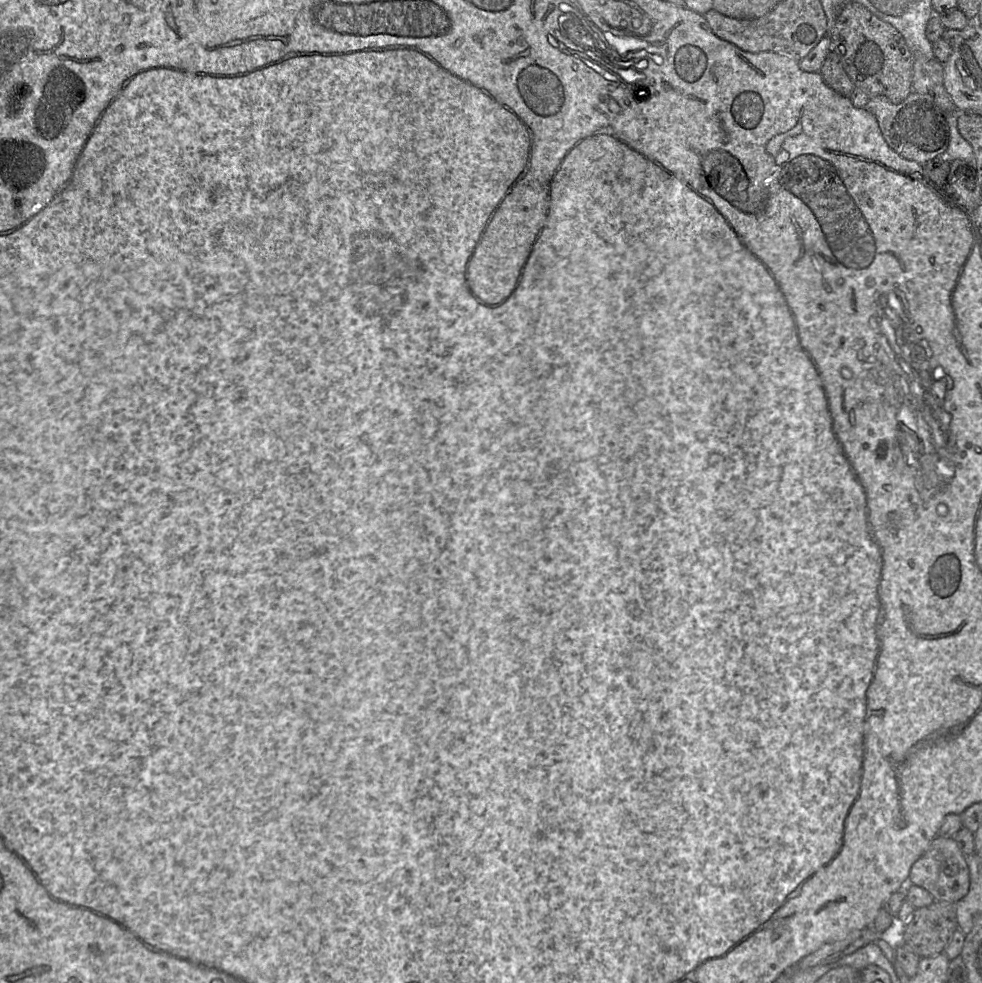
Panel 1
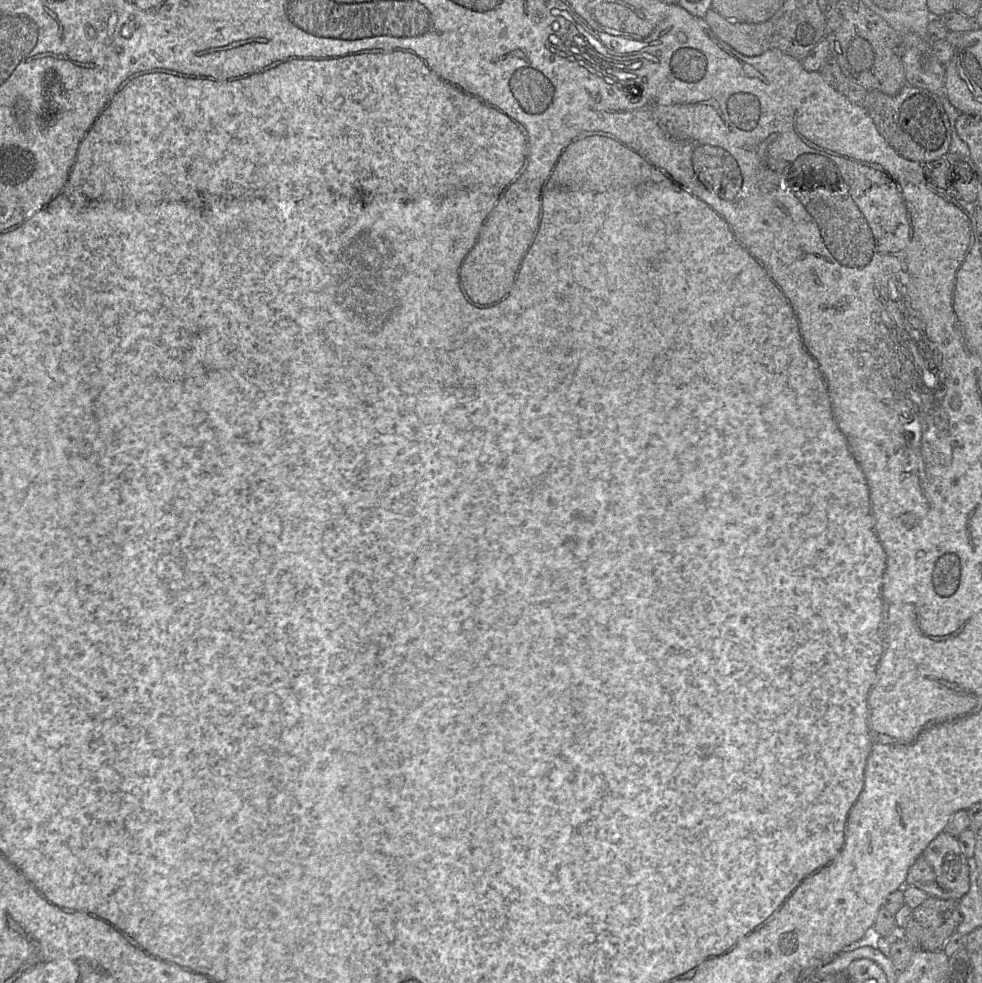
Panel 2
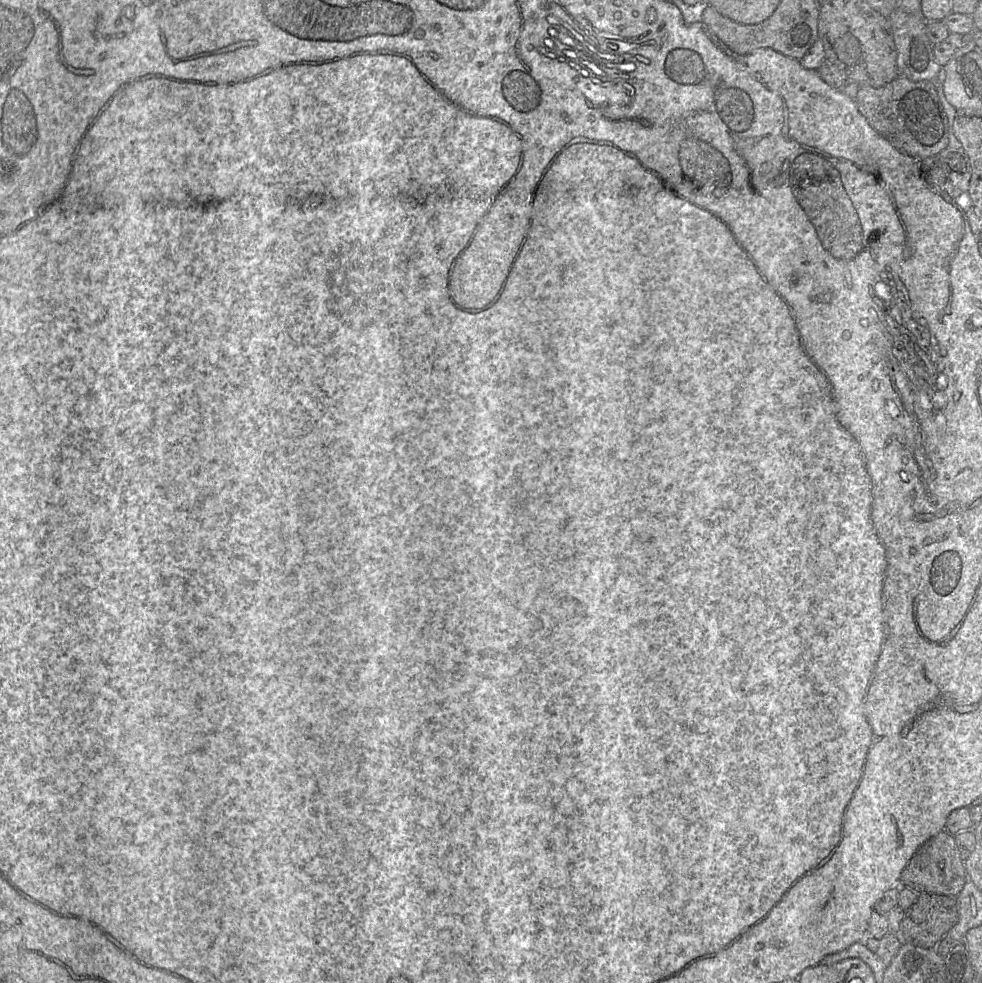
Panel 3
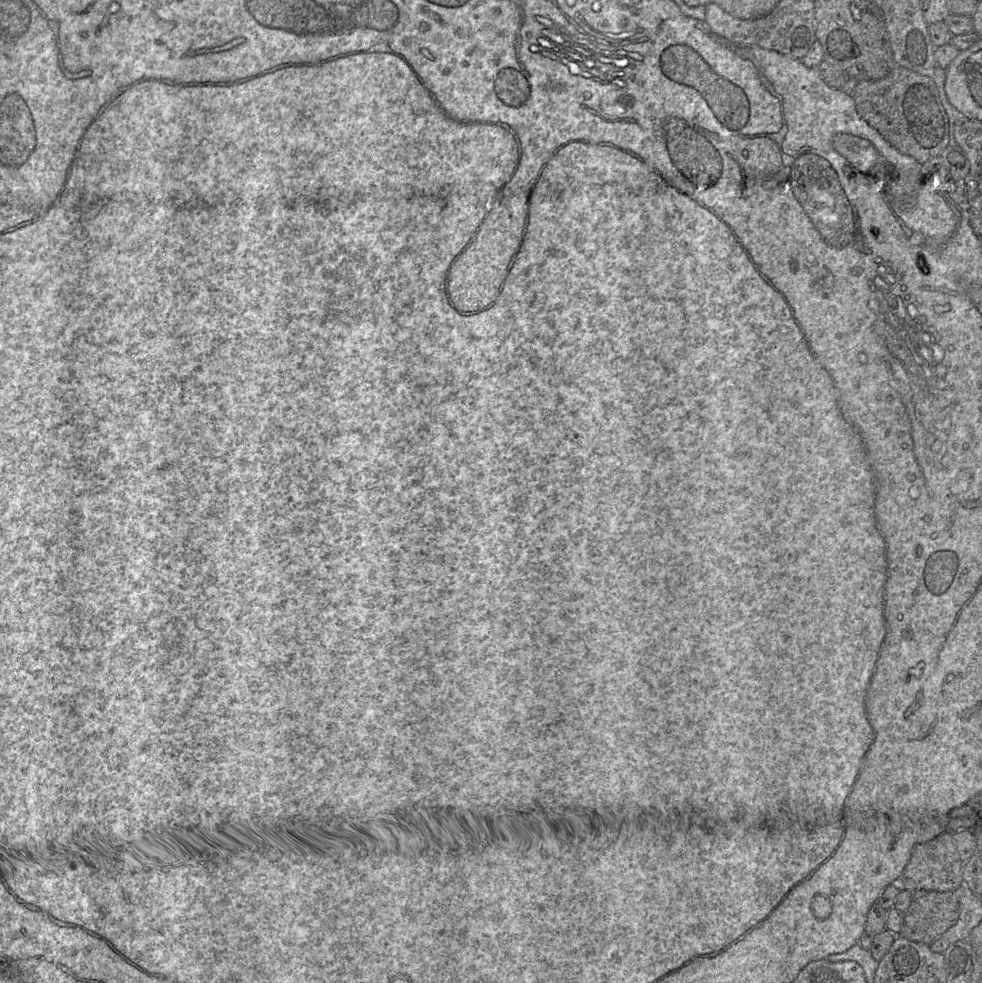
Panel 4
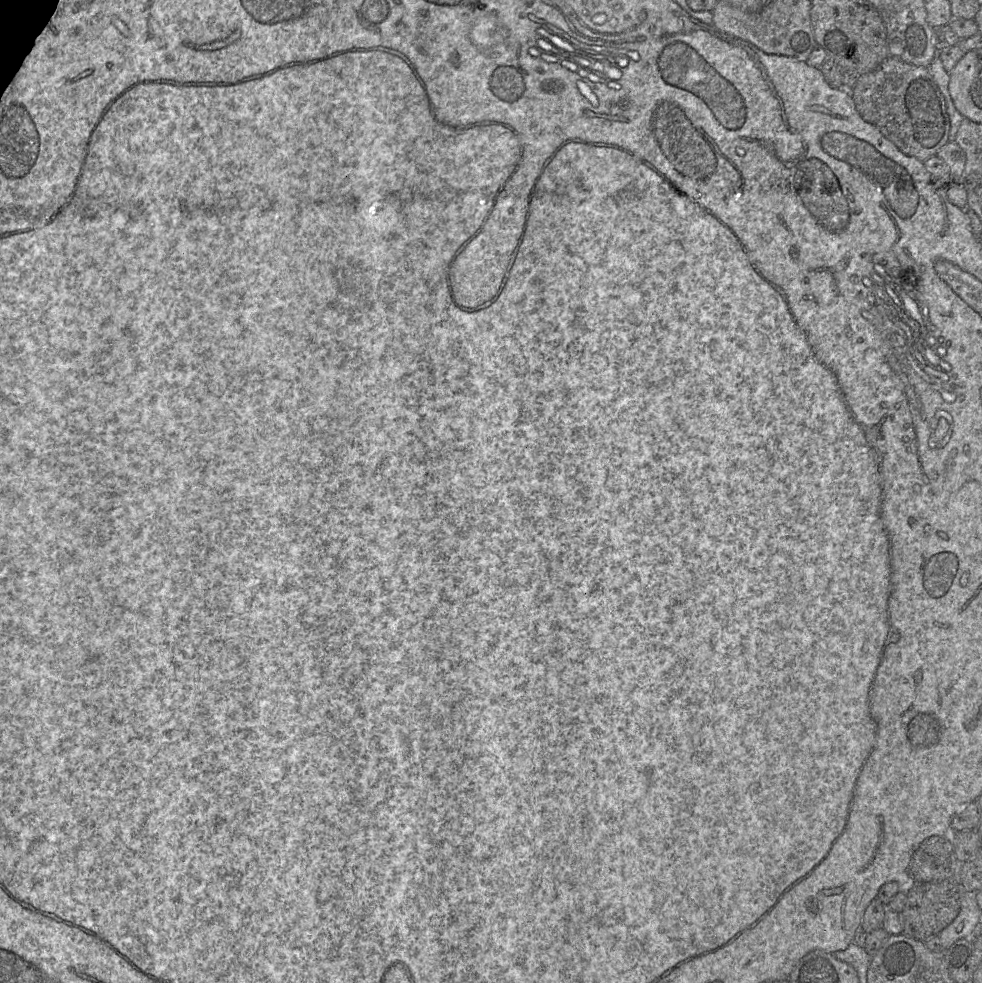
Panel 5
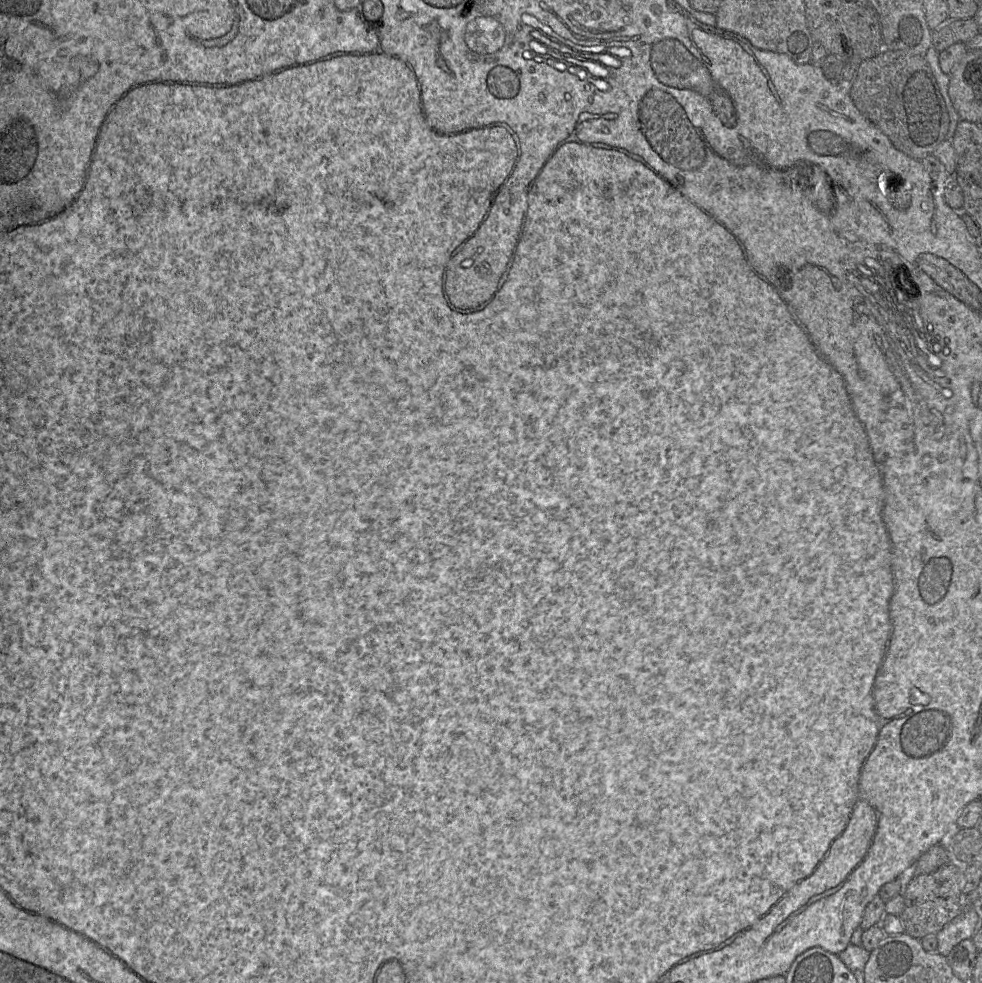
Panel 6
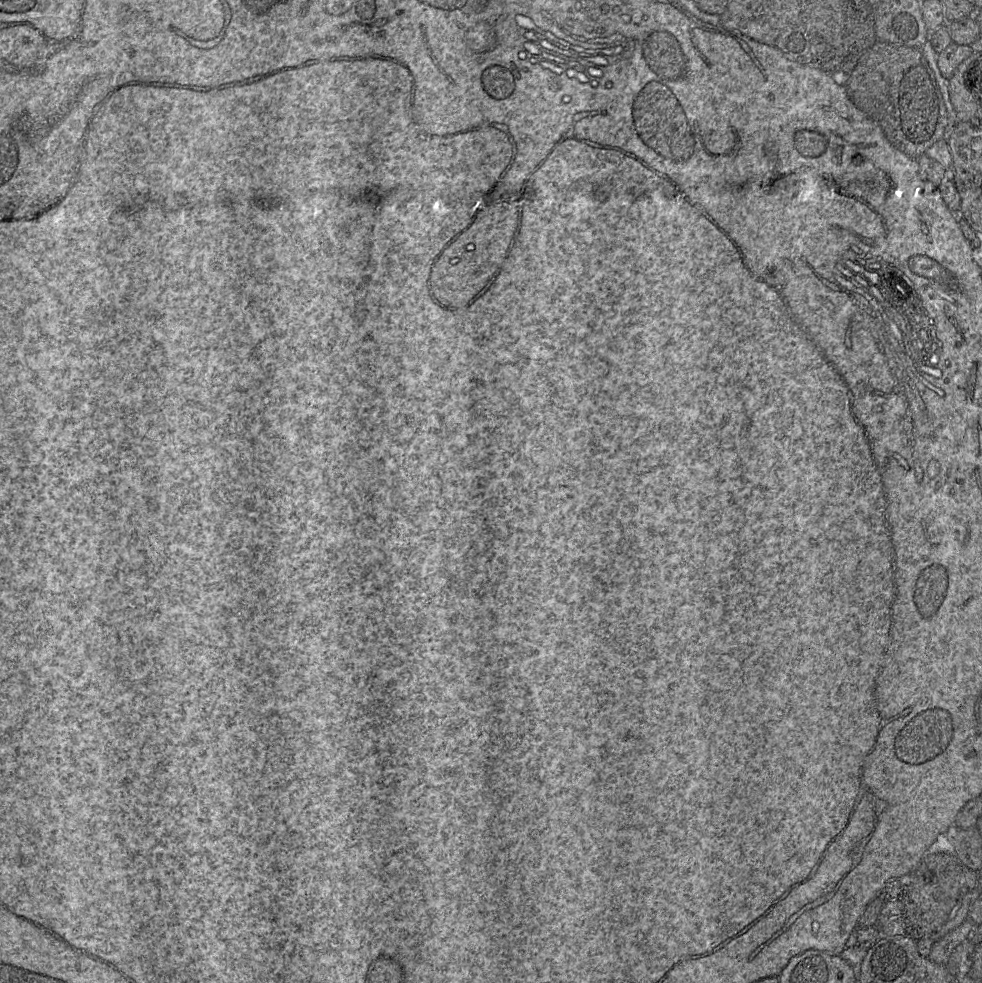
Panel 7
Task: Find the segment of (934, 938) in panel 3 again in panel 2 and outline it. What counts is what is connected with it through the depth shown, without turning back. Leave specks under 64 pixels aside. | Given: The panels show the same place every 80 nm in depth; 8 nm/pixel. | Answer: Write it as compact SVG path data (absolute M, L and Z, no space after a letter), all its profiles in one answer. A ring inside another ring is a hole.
M929 896L913 909L902 935L915 950L939 951L962 921L959 900Z

